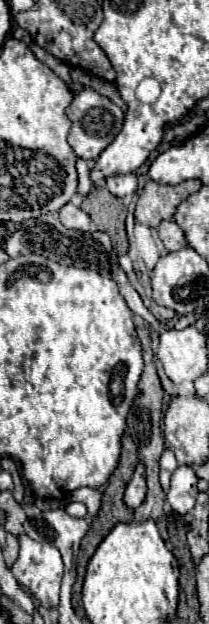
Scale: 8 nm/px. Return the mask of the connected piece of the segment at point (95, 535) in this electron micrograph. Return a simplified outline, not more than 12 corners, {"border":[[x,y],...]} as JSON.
{"border":[[124,435],[120,463],[104,489],[102,507],[82,541],[94,551],[116,523],[134,511],[122,495],[136,465],[136,445]]}

